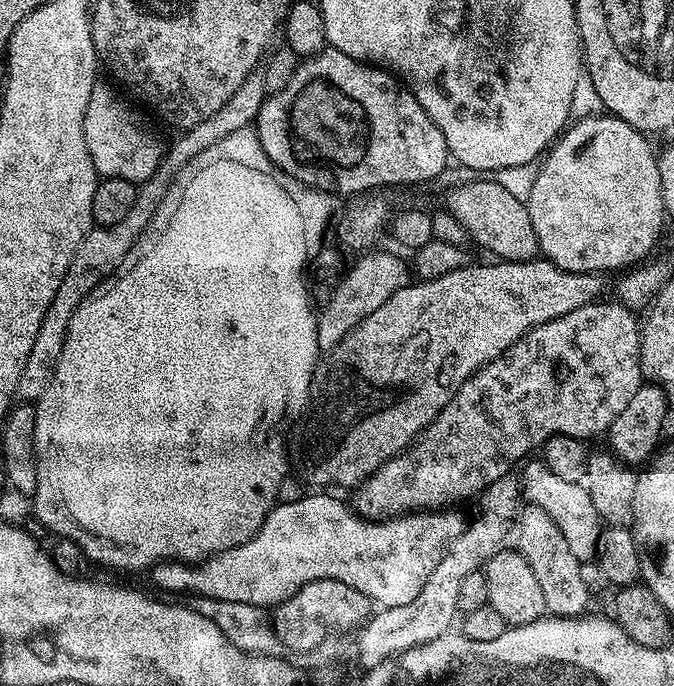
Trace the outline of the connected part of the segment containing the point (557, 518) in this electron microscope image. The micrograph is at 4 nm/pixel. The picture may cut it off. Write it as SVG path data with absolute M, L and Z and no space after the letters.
M540 458L529 459L519 472L518 484L527 483L528 495L541 500L541 508L548 512L562 538L566 538L566 546L570 546L570 554L574 554L574 558L578 558L581 562L595 561L602 521L598 510L594 510L594 502L590 502L590 494L586 494L583 483L571 484L562 482L562 478L554 478L554 474L550 474L550 470Z

